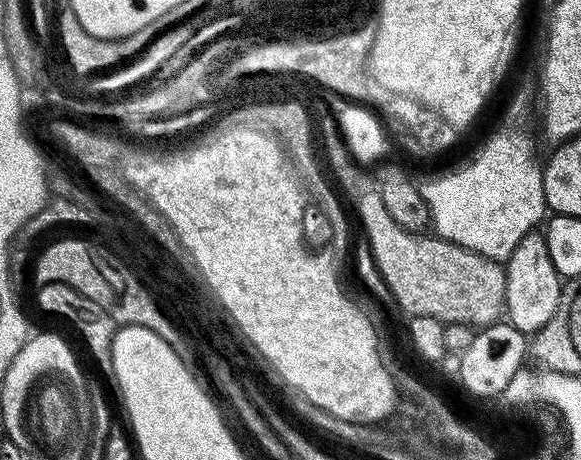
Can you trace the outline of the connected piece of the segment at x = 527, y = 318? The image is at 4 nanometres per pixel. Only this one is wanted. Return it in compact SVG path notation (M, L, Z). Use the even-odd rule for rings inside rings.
M539 230L528 231L506 260L504 273L504 305L507 322L525 333L535 333L550 321L560 300L562 279L547 252L547 241Z

